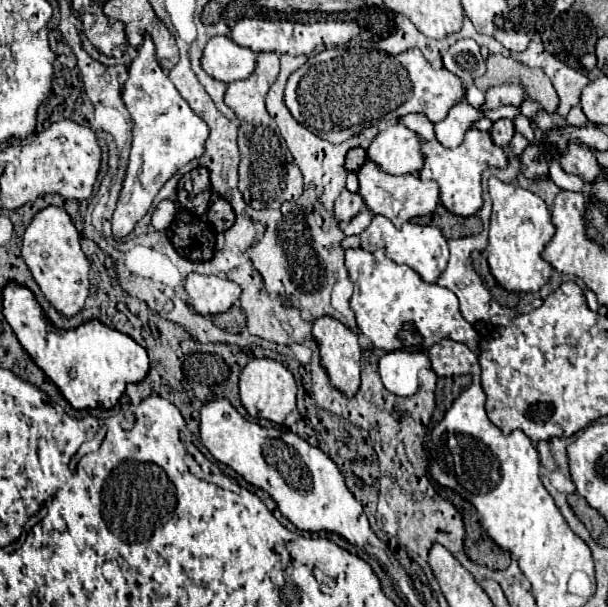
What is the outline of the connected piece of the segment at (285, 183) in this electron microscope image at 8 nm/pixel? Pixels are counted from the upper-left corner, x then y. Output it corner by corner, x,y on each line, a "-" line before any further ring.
259,53
255,71
241,81
233,81
227,85
225,103
231,107
241,121
239,125
239,149
243,145
245,159
249,159
247,177
239,175
241,193
249,207
253,209
279,209
285,201
299,199
303,193
303,175
293,161
275,121
269,117
265,109
265,95
269,87
275,83
279,75
279,55
277,53

